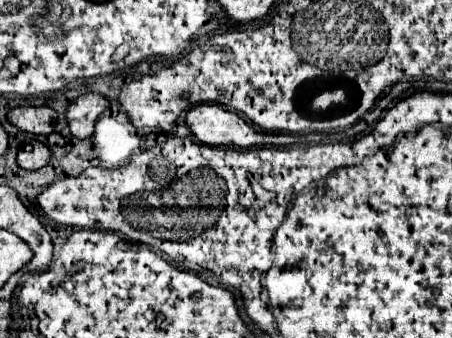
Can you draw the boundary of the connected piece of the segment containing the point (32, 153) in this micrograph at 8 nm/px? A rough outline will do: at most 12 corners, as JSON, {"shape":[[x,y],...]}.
{"shape":[[28,140],[18,150],[18,166],[40,170],[52,152],[44,142]]}

